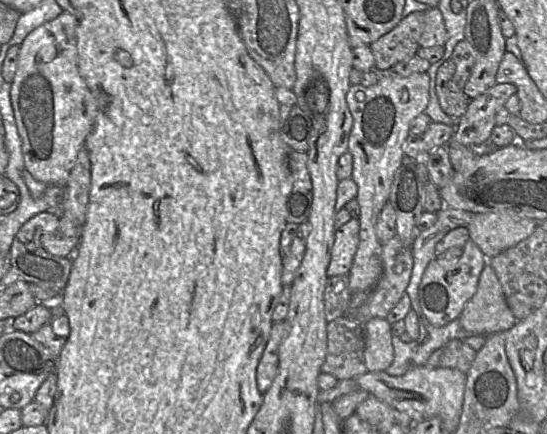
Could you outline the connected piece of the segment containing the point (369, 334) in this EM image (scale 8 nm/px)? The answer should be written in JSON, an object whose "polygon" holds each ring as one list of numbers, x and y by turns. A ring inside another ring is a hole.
{"polygon":[[373,318,363,325,363,332,367,371,385,371,394,359,391,324,385,318]]}

